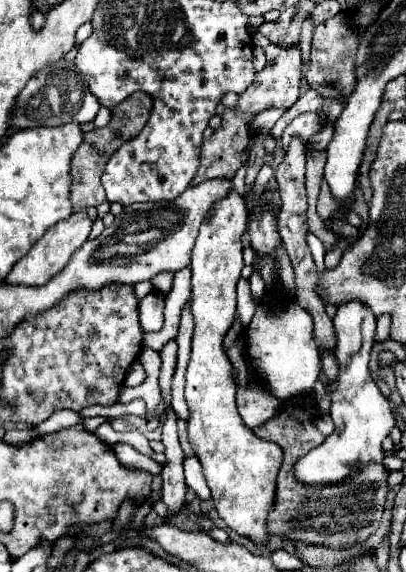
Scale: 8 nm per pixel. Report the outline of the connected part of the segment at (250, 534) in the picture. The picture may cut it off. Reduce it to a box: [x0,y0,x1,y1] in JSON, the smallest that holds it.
[186,190,282,544]

